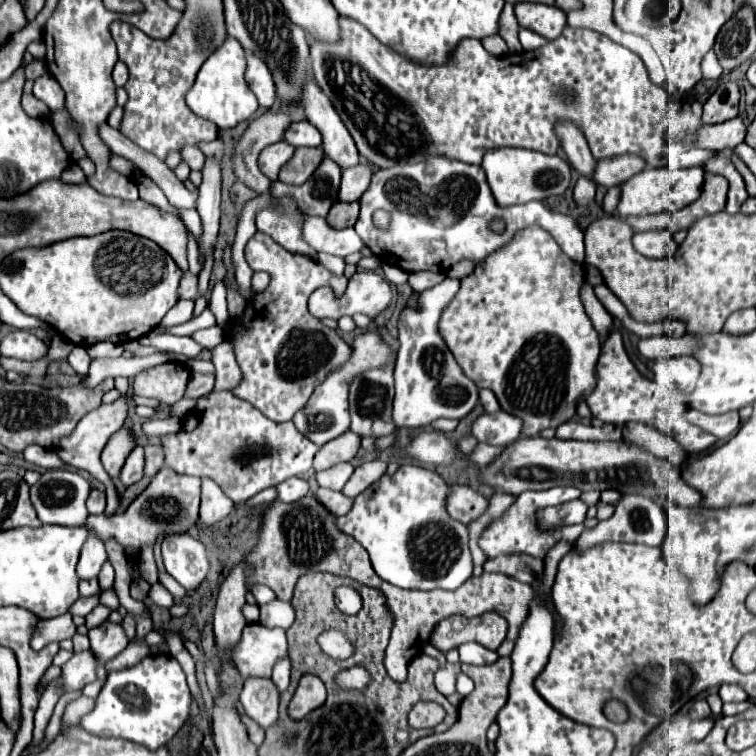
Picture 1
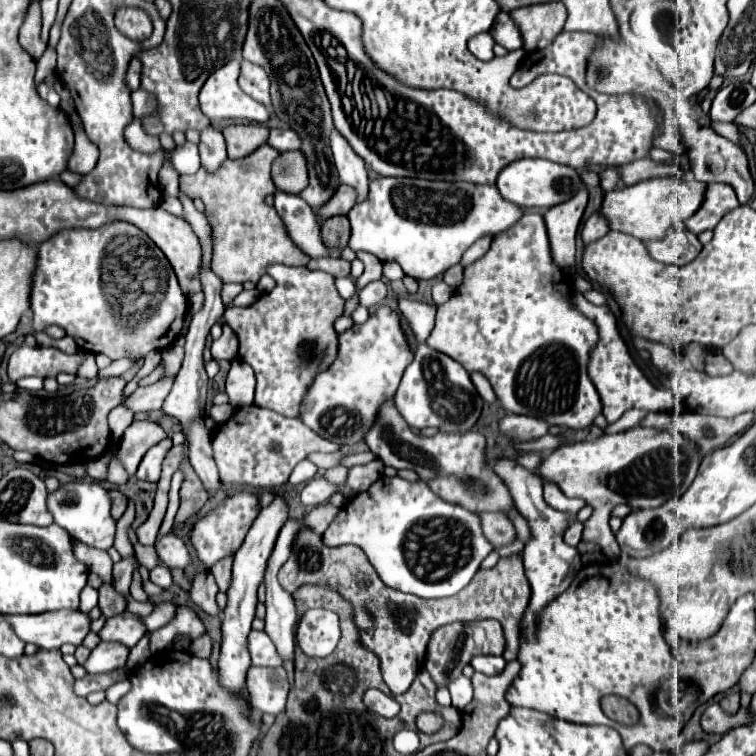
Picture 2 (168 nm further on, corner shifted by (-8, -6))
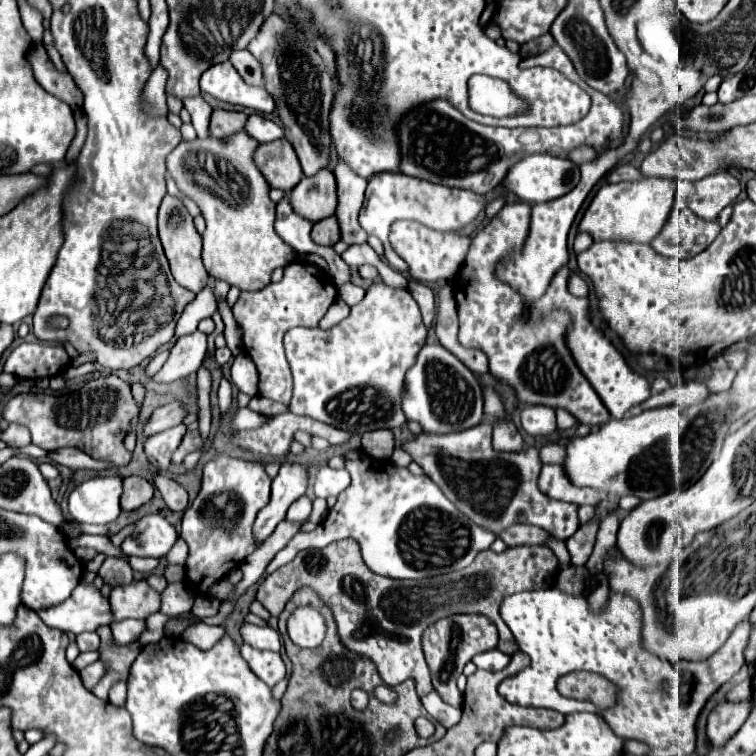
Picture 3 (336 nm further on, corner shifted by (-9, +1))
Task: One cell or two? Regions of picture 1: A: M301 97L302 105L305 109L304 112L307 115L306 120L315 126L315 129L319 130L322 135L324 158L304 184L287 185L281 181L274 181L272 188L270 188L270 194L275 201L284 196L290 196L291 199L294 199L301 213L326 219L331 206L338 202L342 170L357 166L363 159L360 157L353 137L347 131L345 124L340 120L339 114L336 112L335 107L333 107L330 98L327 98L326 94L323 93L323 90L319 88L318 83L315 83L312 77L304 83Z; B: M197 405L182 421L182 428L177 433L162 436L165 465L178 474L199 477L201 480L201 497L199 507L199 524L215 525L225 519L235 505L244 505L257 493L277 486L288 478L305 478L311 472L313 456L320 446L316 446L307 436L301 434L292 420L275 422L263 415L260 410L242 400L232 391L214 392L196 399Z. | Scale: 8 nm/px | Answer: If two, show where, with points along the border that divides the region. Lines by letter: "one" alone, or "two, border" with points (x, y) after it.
A: two, border (324, 155), (326, 154), (342, 169)
B: two, border (199, 478), (202, 476), (209, 477), (234, 503)

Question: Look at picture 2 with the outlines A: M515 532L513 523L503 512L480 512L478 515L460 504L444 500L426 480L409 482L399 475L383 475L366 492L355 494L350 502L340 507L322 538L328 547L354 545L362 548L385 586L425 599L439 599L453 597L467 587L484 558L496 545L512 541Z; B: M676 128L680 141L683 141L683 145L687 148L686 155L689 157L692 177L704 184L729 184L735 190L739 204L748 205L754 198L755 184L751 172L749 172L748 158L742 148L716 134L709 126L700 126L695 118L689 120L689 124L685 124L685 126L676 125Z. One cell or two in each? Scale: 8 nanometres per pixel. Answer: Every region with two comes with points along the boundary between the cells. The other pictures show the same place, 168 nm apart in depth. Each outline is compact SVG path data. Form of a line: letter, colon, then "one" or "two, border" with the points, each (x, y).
A: two, border (478, 515), (481, 531), (493, 547)
B: one

